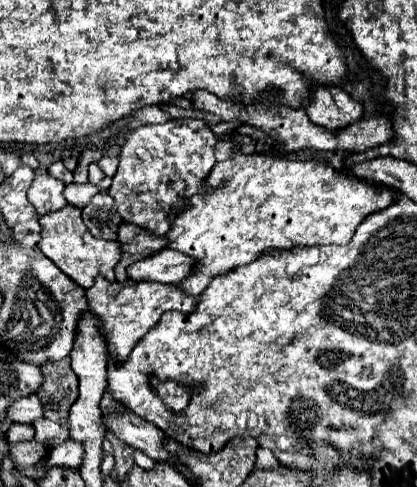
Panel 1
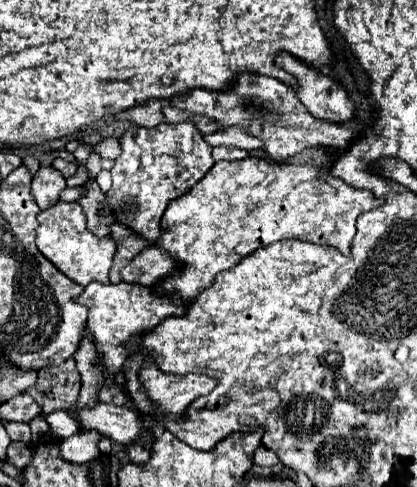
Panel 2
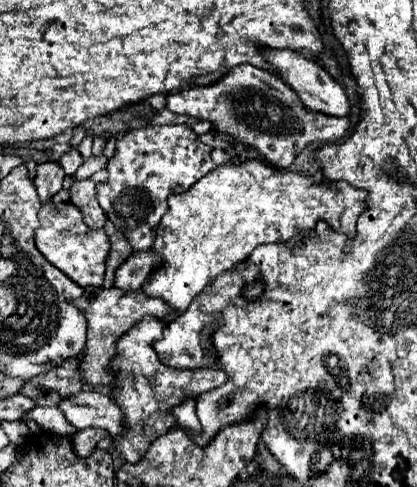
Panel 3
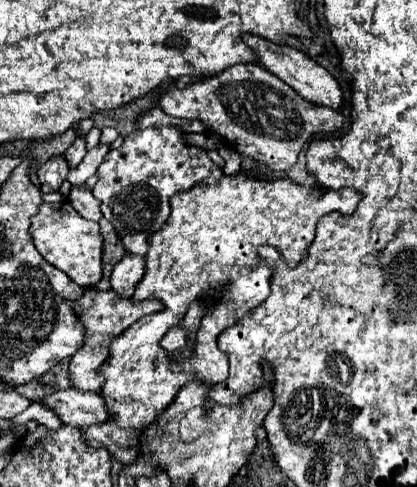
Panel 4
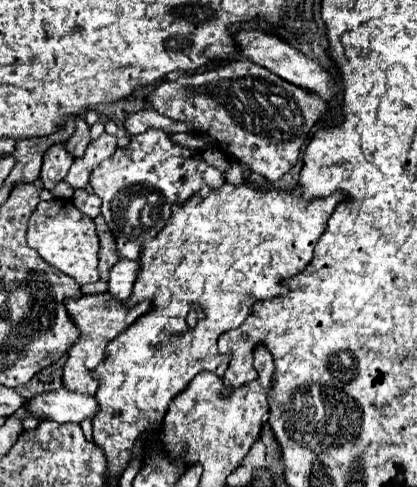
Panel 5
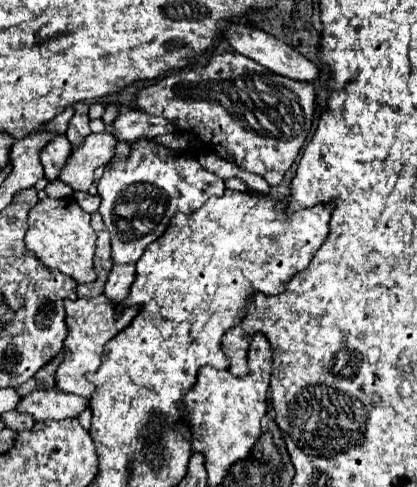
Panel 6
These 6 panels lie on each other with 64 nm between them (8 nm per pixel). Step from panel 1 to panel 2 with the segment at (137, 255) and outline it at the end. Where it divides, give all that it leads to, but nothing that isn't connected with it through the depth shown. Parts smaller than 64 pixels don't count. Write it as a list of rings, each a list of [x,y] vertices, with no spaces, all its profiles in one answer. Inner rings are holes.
[[[114,224],[112,226],[112,238],[116,240],[118,248],[116,248],[116,256],[114,256],[114,266],[110,270],[110,282],[118,284],[120,278],[120,270],[136,256],[140,254],[140,250],[154,246],[154,242],[144,240],[142,236],[136,236],[136,232],[132,232],[128,226],[122,224]]]

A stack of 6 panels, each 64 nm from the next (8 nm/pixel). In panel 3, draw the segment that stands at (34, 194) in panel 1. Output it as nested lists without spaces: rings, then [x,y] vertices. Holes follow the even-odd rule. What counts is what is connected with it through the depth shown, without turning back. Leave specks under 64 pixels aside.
[[[46,162],[38,166],[36,178],[34,178],[34,186],[36,192],[40,196],[40,202],[48,202],[54,194],[58,194],[62,190],[62,182],[64,182],[64,170],[60,168],[58,162]]]

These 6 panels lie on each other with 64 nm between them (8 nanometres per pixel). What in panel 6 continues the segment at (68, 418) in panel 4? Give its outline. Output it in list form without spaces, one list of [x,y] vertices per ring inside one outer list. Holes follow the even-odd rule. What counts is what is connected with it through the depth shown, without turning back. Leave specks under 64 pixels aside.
[[[52,388],[52,390],[36,390],[24,396],[16,410],[32,414],[36,420],[66,420],[78,418],[88,406],[90,400]]]

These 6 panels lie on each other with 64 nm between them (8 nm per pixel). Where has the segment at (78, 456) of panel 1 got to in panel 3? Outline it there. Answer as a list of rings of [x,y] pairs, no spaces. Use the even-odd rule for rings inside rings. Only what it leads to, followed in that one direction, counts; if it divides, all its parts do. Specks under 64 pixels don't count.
[[[86,428],[86,430],[80,430],[72,436],[72,446],[76,448],[78,456],[90,456],[94,452],[98,440],[102,440],[106,436],[108,436],[108,432],[104,432],[104,430]]]

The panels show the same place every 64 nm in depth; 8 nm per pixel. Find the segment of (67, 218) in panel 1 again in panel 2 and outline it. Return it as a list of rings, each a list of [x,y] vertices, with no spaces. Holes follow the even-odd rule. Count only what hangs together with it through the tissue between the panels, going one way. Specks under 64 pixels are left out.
[[[58,202],[52,208],[38,214],[38,230],[36,230],[36,246],[38,250],[70,280],[80,286],[88,286],[90,282],[110,282],[112,256],[116,254],[116,242],[112,238],[98,238],[86,228],[86,218],[76,202]]]

